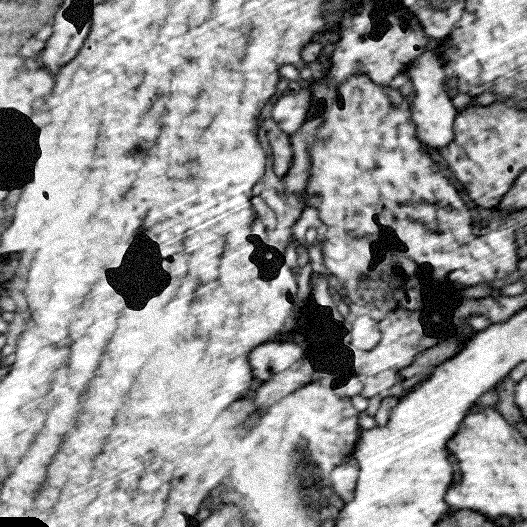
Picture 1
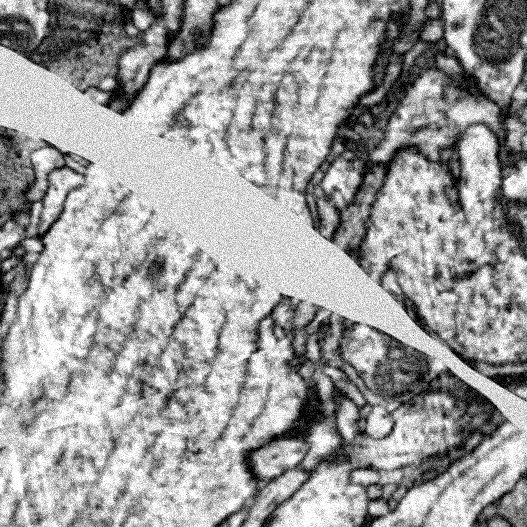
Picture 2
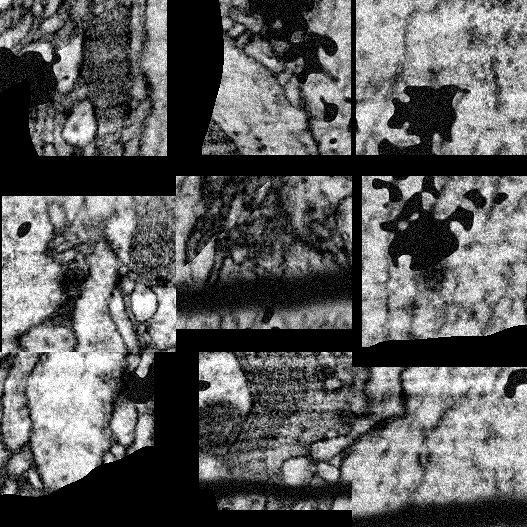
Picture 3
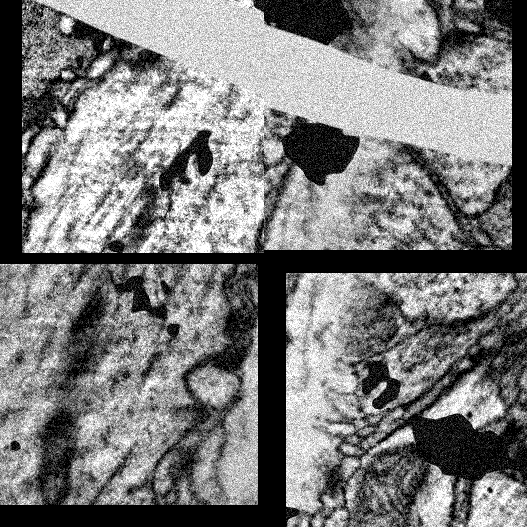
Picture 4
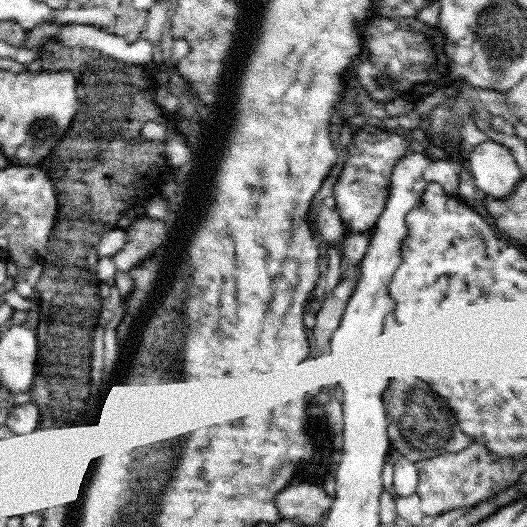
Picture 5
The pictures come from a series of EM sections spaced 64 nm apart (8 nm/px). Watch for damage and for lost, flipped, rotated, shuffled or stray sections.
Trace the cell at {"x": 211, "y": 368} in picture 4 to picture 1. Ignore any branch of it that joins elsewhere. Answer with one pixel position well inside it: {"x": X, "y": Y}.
{"x": 270, "y": 359}

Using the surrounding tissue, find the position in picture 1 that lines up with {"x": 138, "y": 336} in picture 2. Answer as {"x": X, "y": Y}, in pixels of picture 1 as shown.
{"x": 120, "y": 222}

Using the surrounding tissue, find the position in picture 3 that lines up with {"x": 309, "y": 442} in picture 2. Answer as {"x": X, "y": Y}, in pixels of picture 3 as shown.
{"x": 83, "y": 330}

